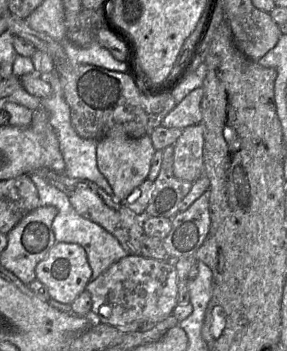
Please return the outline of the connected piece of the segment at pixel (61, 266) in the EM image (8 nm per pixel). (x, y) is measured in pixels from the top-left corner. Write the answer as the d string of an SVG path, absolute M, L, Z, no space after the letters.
M56 242L47 256L36 266L35 275L36 280L47 288L51 299L68 305L85 292L87 285L93 280L84 248L78 244L64 242Z

